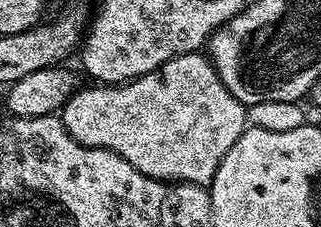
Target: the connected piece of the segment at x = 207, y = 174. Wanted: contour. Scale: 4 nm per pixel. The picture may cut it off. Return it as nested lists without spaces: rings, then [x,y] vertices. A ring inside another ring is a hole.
[[[204,53],[179,55],[170,61],[166,61],[158,69],[154,69],[142,77],[119,85],[88,86],[92,87],[81,86],[64,103],[58,115],[59,119],[64,123],[64,128],[68,130],[70,137],[74,137],[74,141],[78,141],[82,145],[86,145],[87,147],[101,147],[107,151],[118,153],[118,157],[130,161],[130,165],[134,165],[134,169],[138,169],[138,173],[142,173],[146,177],[163,179],[170,183],[211,184],[212,179],[216,175],[218,165],[222,161],[222,157],[226,157],[230,145],[234,145],[234,141],[238,141],[238,137],[242,137],[242,133],[246,130],[246,122],[244,123],[245,104],[240,103],[238,97],[234,97],[234,93],[230,93],[226,89],[226,85],[222,85],[222,81],[216,72],[216,66],[212,64],[211,58]]]

